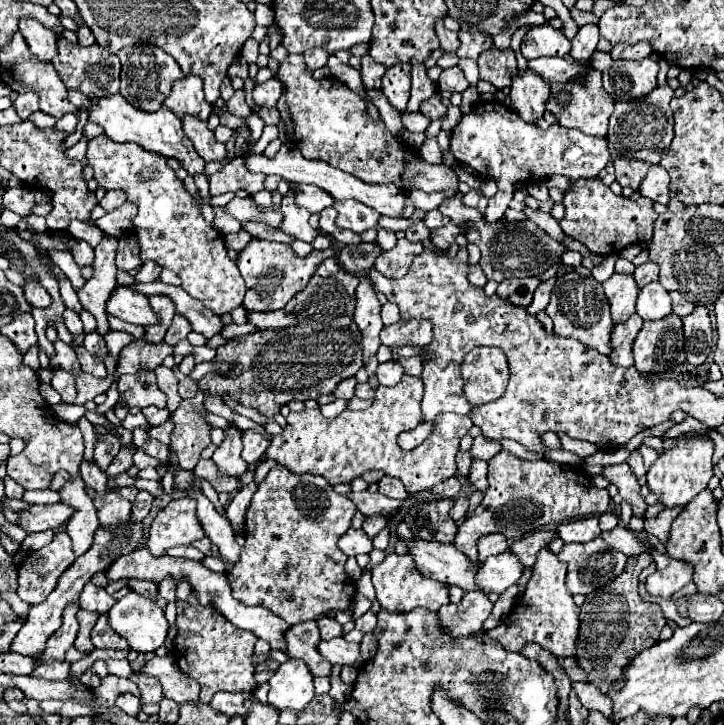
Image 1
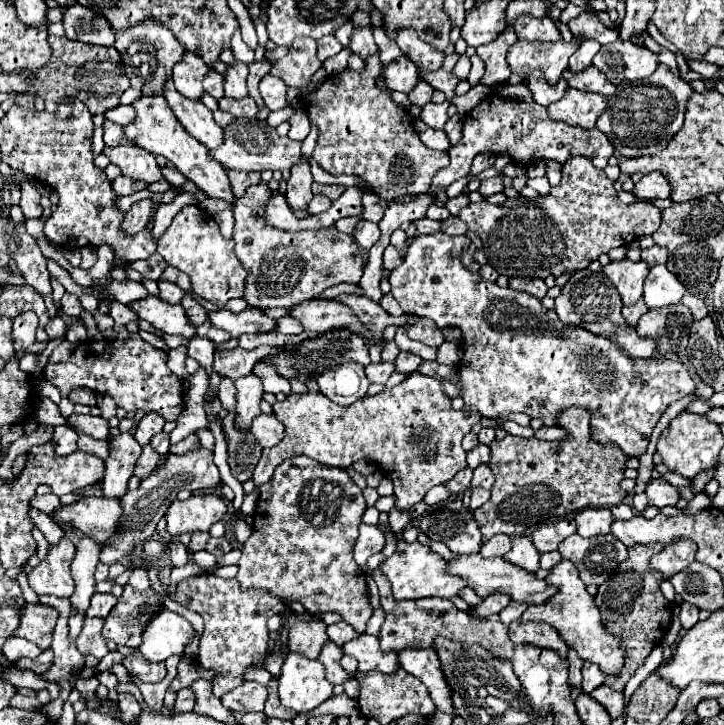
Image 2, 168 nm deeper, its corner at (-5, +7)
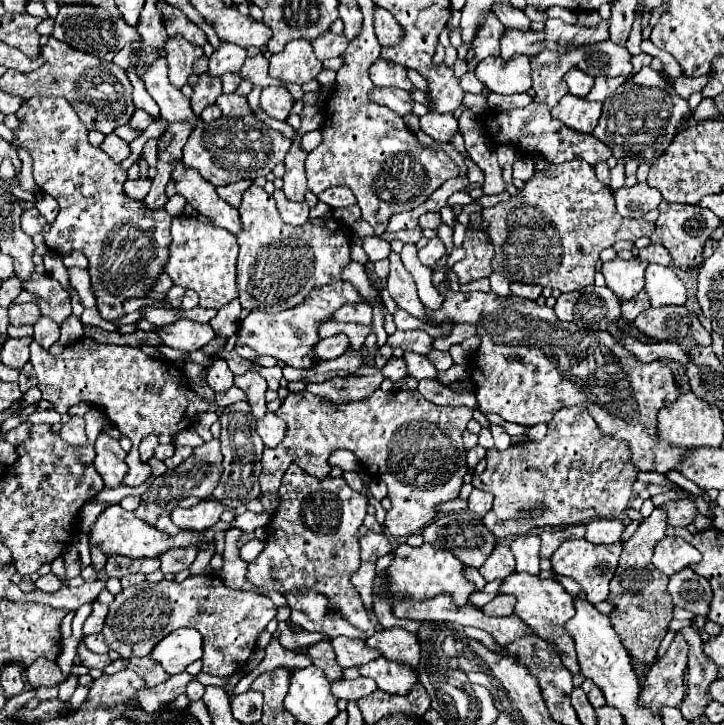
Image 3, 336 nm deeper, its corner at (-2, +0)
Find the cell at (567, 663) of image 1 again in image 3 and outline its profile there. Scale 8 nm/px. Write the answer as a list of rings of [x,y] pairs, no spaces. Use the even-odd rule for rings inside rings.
[[[585,680],[585,682],[581,684],[581,688],[585,690],[585,694],[587,694],[587,698],[589,698],[589,702],[591,702],[591,706],[593,706],[593,708],[601,708],[601,706],[605,706],[605,704],[607,704],[607,702],[605,702],[605,698],[603,698],[603,694],[601,694],[601,690],[599,690],[593,682]]]

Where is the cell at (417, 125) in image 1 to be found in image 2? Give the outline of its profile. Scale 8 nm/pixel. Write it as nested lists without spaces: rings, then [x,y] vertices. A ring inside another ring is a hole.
[[[444,101],[444,103],[428,103],[428,107],[422,109],[420,119],[422,119],[428,127],[432,127],[432,129],[442,129],[444,123],[448,121],[448,115],[446,115],[448,105],[450,105],[448,101]]]

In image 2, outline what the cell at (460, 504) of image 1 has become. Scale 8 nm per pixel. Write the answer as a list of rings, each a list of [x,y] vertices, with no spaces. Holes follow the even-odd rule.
[[[482,487],[472,489],[472,495],[470,495],[470,509],[480,507],[480,505],[486,503],[488,499],[490,499],[490,491],[486,491],[486,489],[482,489]]]

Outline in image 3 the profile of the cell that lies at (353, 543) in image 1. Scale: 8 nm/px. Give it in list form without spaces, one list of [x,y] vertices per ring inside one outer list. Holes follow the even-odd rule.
[[[367,532],[359,540],[359,544],[361,544],[361,560],[363,562],[377,562],[381,556],[385,556],[393,550],[387,536],[377,534],[377,532]]]

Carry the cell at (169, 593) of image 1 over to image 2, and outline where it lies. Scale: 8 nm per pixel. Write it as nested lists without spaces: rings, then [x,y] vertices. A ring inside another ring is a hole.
[[[178,537],[172,539],[172,543],[170,543],[170,561],[172,561],[172,567],[176,567],[176,565],[186,565],[186,563],[190,561],[188,549],[178,543]]]

